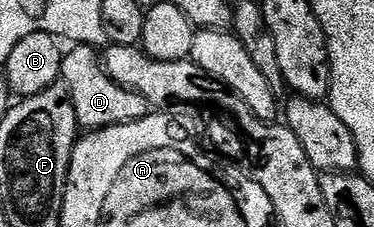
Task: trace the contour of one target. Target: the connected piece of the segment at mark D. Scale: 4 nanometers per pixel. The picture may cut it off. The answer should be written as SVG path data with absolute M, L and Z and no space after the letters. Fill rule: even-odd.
M85 45L71 46L62 56L61 82L66 84L76 109L79 128L98 131L101 127L111 127L121 123L135 123L151 114L150 102L140 93L126 91L107 73L102 66L99 52Z

